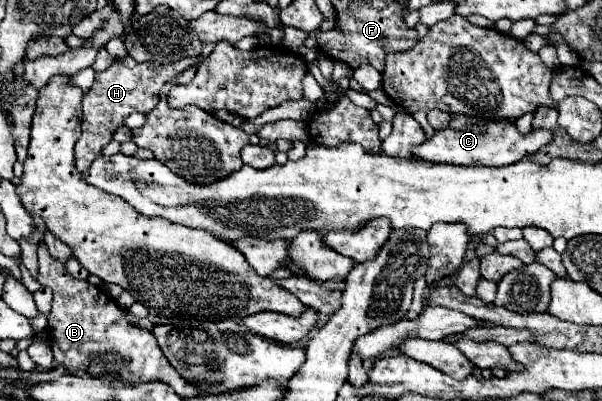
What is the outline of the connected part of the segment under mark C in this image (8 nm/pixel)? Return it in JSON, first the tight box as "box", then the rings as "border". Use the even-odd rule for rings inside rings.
{"box":[416,115,552,167],"border":[[[452,115],[452,121],[446,129],[436,131],[432,139],[426,139],[416,147],[416,157],[432,163],[448,163],[448,165],[482,165],[482,167],[506,167],[524,157],[536,153],[552,139],[552,133],[546,129],[530,131],[526,137],[516,131],[514,123],[504,121],[476,121],[464,115]]]}

